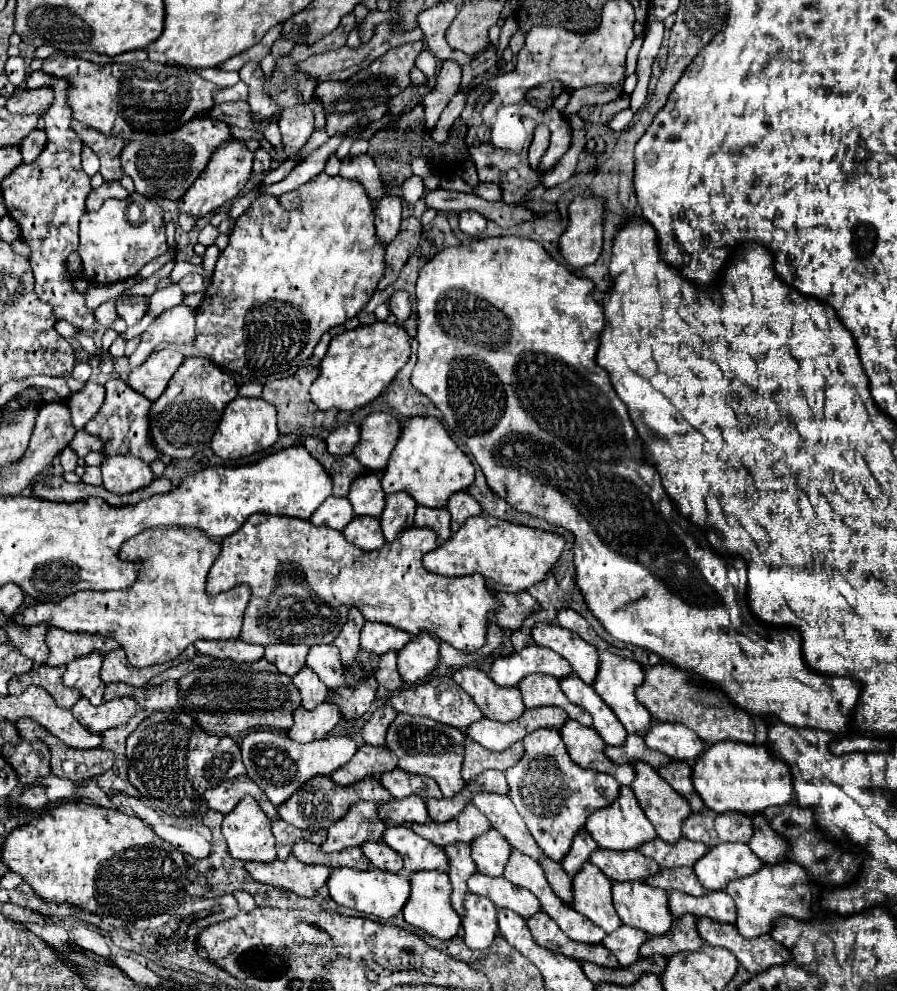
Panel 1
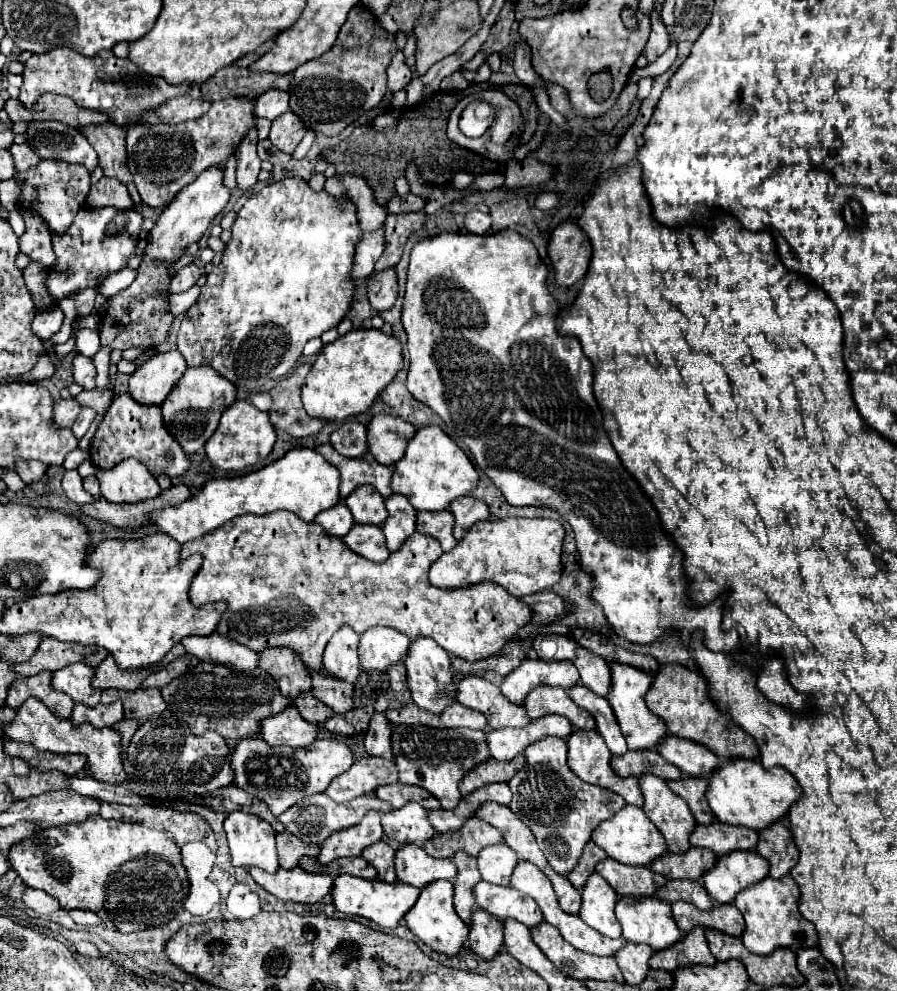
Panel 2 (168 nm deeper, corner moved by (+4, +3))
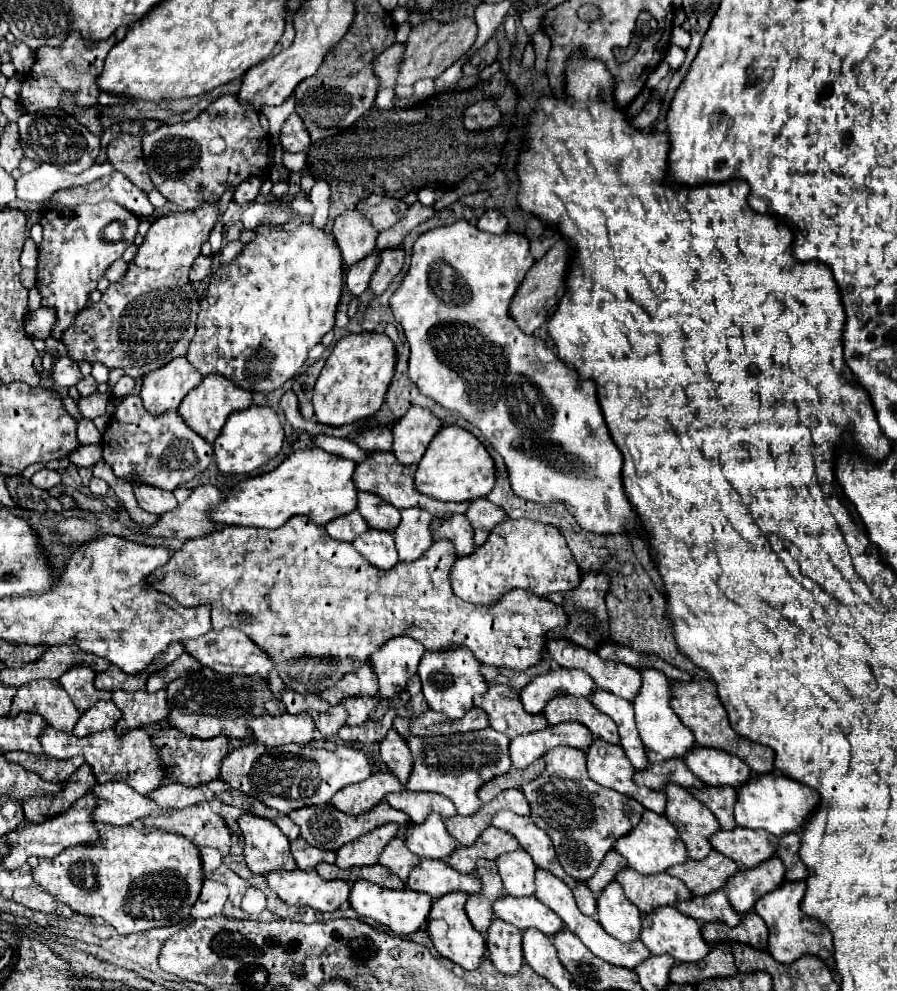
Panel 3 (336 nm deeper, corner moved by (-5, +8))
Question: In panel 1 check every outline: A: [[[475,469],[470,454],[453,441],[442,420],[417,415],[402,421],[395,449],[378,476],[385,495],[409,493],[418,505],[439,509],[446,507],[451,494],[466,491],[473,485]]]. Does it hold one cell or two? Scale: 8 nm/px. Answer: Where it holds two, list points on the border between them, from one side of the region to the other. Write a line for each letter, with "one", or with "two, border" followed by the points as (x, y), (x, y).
A: one

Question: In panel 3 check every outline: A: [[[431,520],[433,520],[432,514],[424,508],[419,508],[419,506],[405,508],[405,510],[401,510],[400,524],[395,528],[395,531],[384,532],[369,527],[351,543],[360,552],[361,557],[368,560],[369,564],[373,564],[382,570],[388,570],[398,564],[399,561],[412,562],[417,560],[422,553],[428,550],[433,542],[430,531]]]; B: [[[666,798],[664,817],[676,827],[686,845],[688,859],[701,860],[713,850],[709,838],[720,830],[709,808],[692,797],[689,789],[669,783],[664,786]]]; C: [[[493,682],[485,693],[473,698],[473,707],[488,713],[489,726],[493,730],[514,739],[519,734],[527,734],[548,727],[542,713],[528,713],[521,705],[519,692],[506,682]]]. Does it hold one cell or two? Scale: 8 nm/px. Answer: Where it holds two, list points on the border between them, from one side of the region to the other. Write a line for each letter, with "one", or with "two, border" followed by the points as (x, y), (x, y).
A: two, border (393, 532), (393, 540), (399, 560)
B: one
C: one

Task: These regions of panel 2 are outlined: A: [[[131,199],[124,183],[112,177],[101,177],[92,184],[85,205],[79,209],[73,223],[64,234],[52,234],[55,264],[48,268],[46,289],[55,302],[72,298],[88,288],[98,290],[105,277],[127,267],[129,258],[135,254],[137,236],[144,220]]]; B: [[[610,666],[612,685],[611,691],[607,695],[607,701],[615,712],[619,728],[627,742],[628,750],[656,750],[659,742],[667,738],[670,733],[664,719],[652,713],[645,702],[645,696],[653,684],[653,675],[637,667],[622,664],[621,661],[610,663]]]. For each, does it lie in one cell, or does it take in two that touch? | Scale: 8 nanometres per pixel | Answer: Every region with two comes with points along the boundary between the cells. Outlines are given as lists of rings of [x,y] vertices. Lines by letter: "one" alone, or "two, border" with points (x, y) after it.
A: two, border (85, 205), (89, 207), (112, 205), (122, 209), (134, 209)
B: one

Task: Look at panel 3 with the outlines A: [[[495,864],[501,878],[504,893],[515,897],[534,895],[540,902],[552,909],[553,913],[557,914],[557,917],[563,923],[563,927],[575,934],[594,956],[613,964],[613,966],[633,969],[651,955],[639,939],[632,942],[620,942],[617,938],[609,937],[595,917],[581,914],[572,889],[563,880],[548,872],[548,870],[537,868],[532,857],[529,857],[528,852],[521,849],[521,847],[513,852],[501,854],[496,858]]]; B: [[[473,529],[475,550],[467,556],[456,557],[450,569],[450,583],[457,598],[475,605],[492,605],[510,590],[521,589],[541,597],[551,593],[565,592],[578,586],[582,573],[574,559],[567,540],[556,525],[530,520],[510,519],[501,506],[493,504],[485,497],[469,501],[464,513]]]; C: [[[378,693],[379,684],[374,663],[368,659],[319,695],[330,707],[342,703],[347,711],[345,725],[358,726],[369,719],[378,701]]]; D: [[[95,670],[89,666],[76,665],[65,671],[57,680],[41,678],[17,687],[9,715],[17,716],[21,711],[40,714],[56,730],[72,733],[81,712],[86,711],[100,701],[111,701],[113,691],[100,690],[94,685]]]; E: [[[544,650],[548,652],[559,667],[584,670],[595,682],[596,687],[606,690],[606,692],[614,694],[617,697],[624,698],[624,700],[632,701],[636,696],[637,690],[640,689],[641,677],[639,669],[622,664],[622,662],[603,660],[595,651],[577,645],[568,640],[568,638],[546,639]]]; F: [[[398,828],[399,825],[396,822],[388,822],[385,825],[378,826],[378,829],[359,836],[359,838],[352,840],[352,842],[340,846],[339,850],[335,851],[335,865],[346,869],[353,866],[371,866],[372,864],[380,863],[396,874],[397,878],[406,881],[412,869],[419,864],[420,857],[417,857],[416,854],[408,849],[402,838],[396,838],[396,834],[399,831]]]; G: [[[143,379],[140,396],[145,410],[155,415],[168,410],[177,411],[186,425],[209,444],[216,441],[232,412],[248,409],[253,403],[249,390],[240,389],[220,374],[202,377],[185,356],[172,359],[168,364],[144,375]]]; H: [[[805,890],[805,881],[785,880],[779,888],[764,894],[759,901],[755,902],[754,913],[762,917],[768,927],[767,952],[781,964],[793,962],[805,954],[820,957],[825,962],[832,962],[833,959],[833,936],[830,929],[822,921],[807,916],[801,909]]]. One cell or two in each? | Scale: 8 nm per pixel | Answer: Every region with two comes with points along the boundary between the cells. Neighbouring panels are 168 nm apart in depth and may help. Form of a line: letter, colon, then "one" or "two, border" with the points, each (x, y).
A: two, border (537, 868), (534, 871), (534, 894)
B: two, border (507, 518), (496, 523), (487, 533), (484, 541), (475, 547)
C: two, border (377, 696), (366, 694), (349, 695), (341, 702)
D: two, border (57, 681), (68, 697), (80, 712)
E: one
F: two, border (395, 837), (380, 851), (377, 859), (378, 862)
G: two, border (203, 377), (177, 405), (177, 410)
H: one

